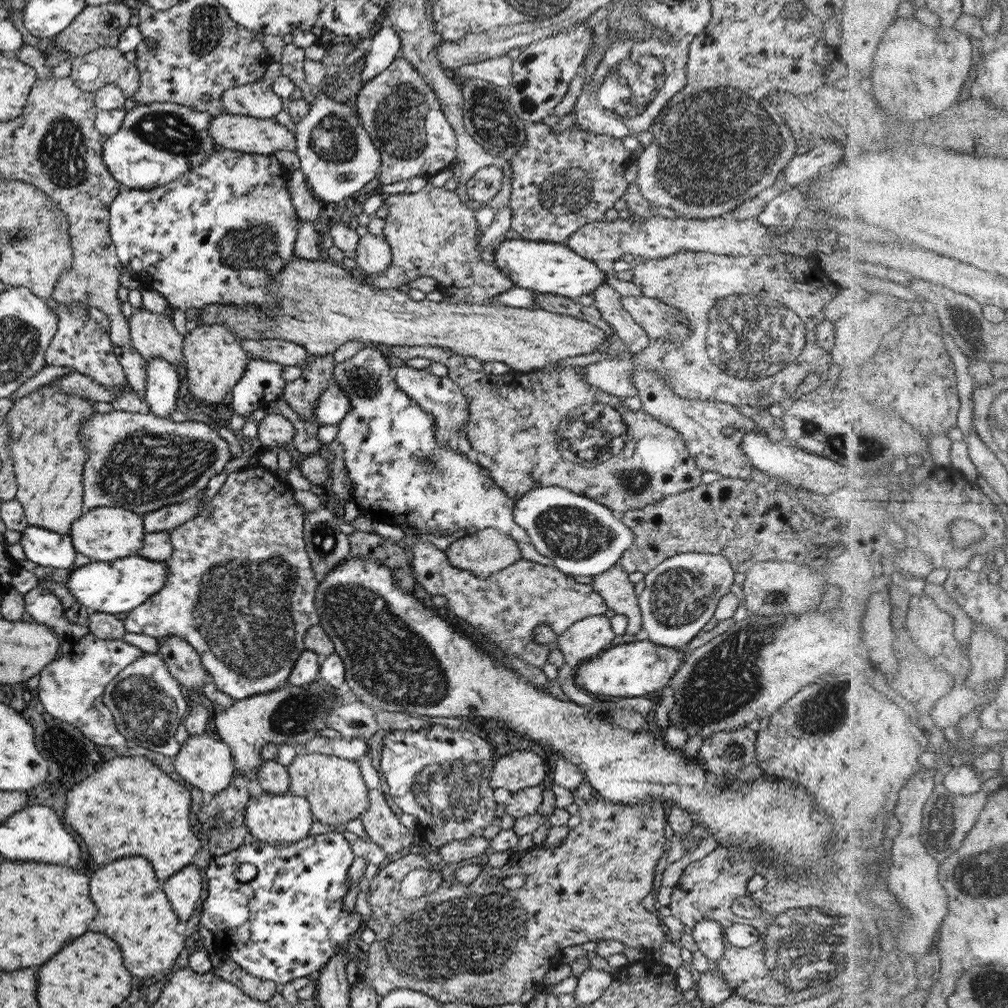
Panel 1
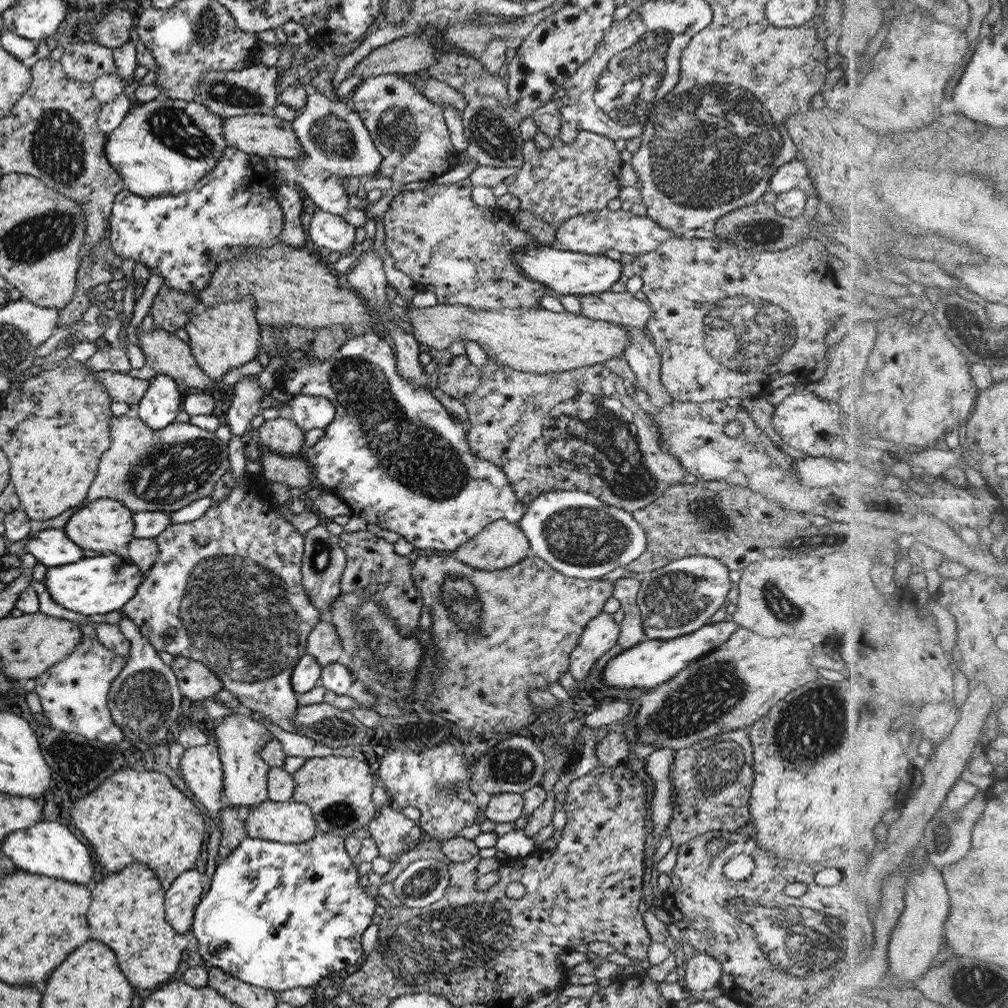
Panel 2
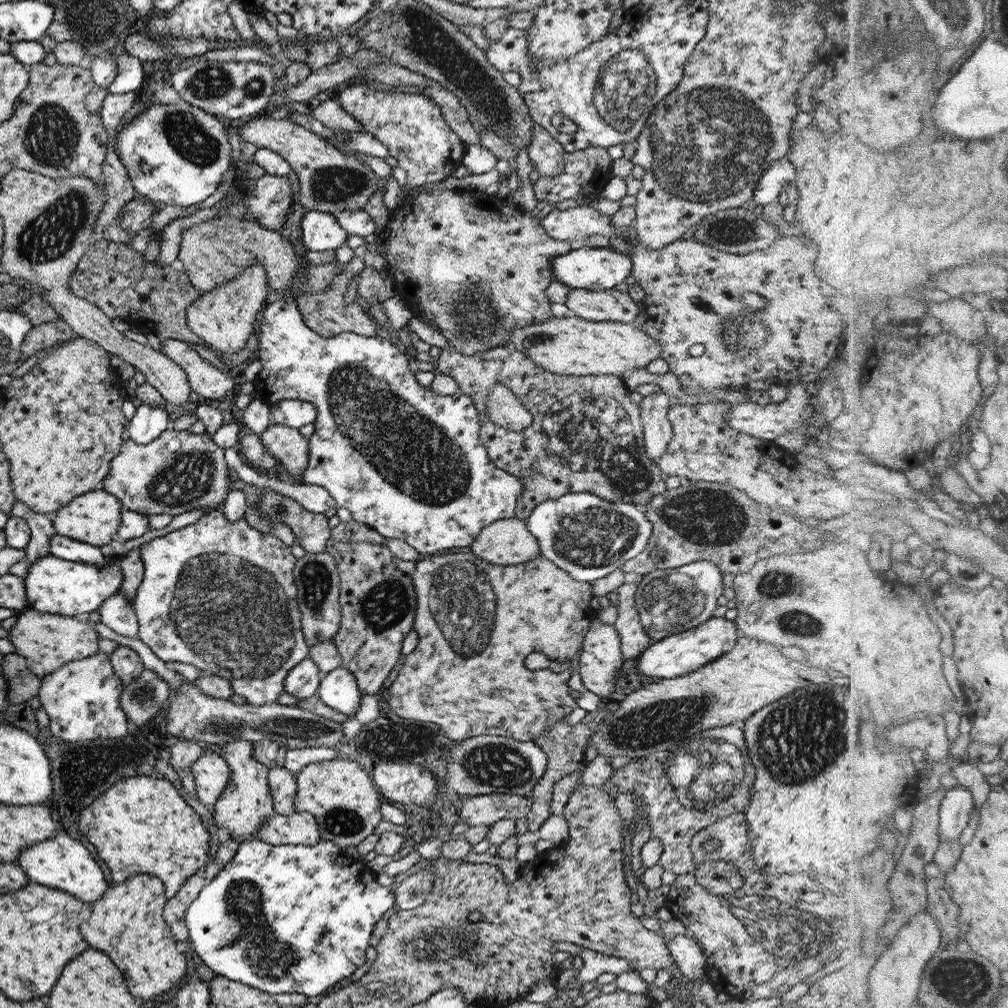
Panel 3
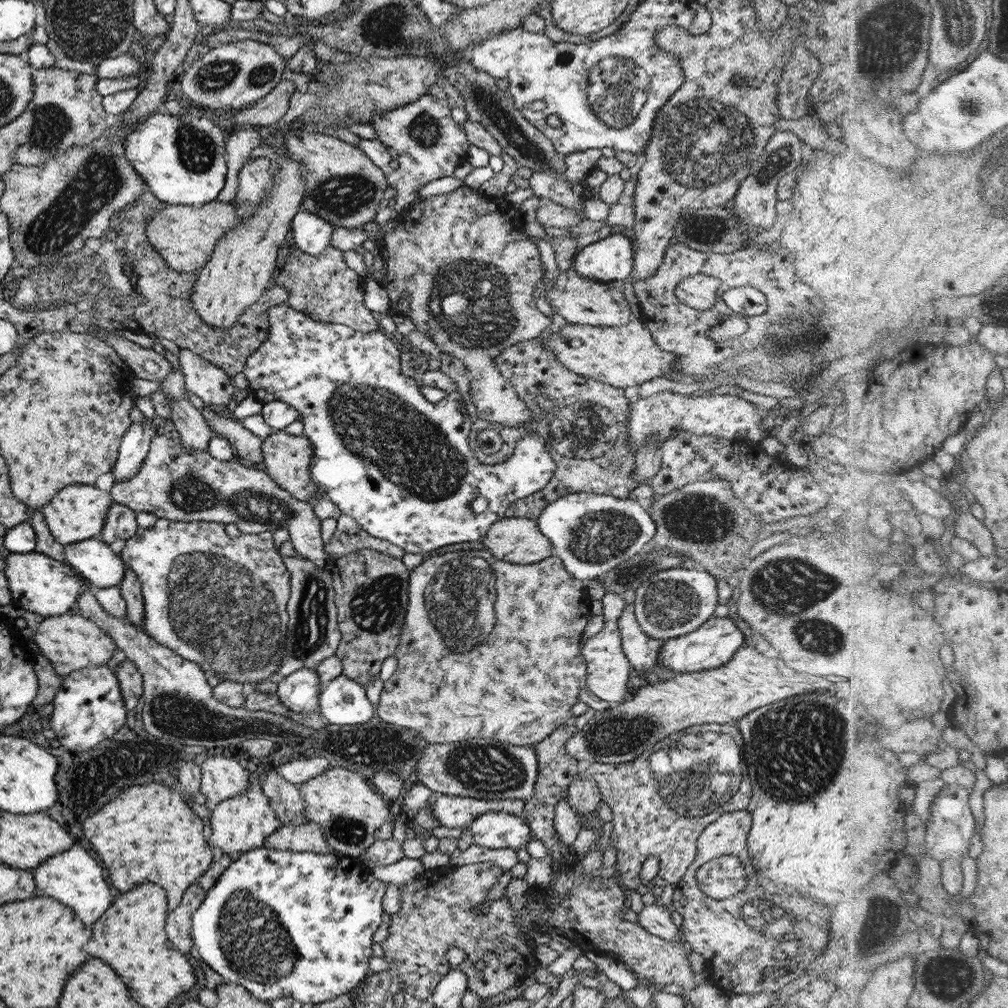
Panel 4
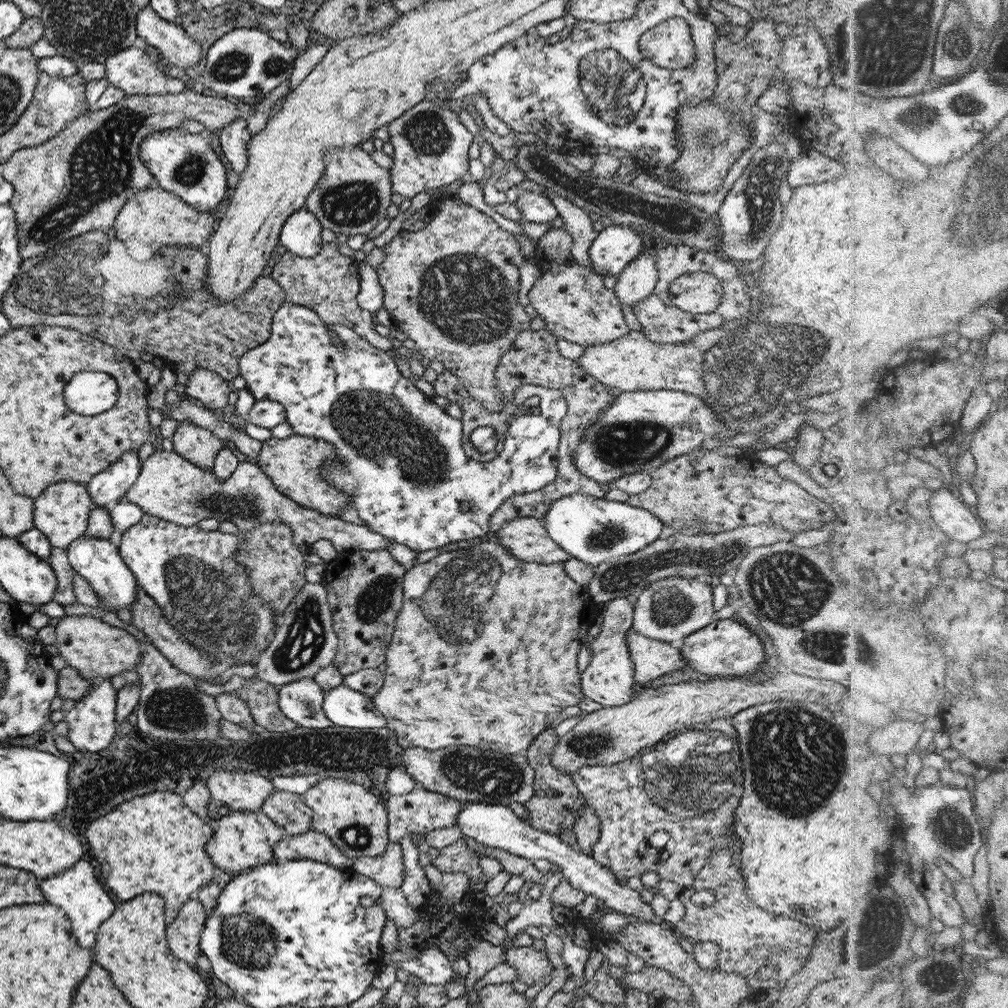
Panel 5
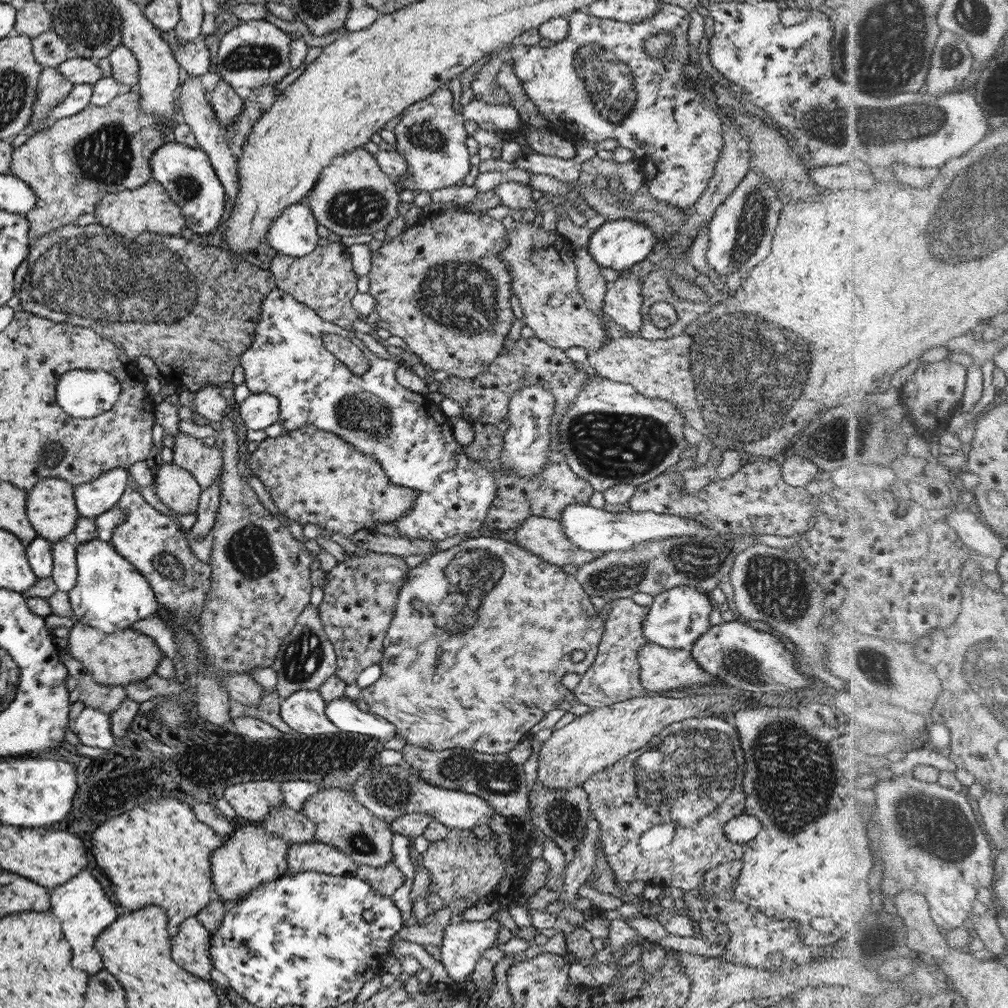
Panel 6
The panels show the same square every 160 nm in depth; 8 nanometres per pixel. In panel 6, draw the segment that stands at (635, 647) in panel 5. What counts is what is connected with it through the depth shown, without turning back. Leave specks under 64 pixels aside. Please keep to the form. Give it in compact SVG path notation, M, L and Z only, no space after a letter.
M645 643L637 652L637 663L639 664L639 683L644 690L651 692L683 692L693 685L714 685L716 681L693 661L691 652L687 650L663 648L655 643Z

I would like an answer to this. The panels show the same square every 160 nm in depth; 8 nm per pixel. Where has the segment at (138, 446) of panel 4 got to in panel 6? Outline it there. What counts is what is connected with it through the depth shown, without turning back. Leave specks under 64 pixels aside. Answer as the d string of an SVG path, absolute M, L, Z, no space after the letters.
M114 468L101 473L95 480L75 485L73 496L79 517L93 519L115 506L128 486L128 471Z

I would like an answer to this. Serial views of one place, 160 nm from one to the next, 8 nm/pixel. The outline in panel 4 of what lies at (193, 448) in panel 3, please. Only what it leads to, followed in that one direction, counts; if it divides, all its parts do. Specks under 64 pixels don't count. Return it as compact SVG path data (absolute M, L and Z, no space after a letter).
M167 433L155 435L150 440L147 455L135 474L123 482L113 483L109 492L111 501L134 511L155 515L158 519L220 522L223 525L231 523L235 524L241 533L247 534L265 531L272 533L277 528L285 528L297 555L304 556L319 569L325 567L328 556L323 551L324 544L321 542L321 520L312 512L311 504L297 500L290 492L279 488L265 471L253 469L237 459L217 460L209 456L206 450L187 450L183 447L177 436L169 437Z

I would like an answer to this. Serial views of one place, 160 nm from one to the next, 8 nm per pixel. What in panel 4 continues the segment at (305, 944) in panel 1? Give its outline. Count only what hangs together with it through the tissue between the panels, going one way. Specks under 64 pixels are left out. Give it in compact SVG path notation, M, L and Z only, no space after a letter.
M265 845L243 851L232 858L227 868L219 875L215 884L207 890L199 906L190 914L191 943L197 948L200 958L223 978L224 982L242 986L250 992L253 998L269 1003L275 998L289 997L299 1001L300 1004L317 1004L325 1002L341 994L357 990L361 982L365 982L365 975L369 971L369 957L373 932L381 927L381 898L385 894L386 885L377 880L371 873L369 865L366 866L358 857L340 856L335 853L315 854L310 852L295 852L288 850L273 850Z

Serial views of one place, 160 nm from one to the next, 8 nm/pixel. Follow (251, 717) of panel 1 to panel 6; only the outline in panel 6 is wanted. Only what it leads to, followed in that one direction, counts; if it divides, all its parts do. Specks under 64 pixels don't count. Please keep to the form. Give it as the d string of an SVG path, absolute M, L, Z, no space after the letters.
M240 821L234 824L232 833L209 853L212 894L217 894L228 909L251 889L284 875L287 845L279 835L269 834L259 823Z

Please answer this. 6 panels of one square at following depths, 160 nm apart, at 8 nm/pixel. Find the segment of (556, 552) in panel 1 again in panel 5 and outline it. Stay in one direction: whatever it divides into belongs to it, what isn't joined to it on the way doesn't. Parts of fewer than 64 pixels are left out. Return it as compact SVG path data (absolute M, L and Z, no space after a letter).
M579 493L564 496L552 502L542 521L548 537L554 540L569 558L576 558L587 566L597 566L607 559L633 554L645 548L650 542L659 539L662 526L662 522L654 514L636 506L629 506L625 501L609 501Z

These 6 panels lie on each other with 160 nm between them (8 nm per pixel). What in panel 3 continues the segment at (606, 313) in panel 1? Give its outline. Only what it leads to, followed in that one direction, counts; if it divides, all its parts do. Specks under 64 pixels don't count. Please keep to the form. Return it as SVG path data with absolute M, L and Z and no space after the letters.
M657 392L644 396L639 403L644 451L649 461L654 463L672 437L672 428L666 417L671 405L668 397Z

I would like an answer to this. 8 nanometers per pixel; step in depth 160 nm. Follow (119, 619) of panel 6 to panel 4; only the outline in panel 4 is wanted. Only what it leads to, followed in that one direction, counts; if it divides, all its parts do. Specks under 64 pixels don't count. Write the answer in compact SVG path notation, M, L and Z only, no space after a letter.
M99 538L64 544L66 564L75 569L93 588L115 587L122 579L125 564Z

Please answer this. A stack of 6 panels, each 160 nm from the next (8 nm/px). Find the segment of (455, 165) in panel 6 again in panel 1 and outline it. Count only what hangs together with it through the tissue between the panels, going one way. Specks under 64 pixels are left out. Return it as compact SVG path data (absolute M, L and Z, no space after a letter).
M396 58L389 66L365 81L356 98L359 124L370 138L381 157L379 185L394 184L414 176L432 177L448 169L455 158L456 138L445 118L436 94L424 78L403 58Z

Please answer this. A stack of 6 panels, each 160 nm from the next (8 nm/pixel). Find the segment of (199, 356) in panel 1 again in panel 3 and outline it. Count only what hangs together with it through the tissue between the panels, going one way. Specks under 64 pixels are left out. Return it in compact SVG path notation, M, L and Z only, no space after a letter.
M254 262L235 278L218 284L213 290L203 291L185 312L187 328L204 344L208 344L218 352L224 354L238 352L246 345L253 332L255 316L261 312L261 306L264 306L263 300L267 296L267 291L263 267Z

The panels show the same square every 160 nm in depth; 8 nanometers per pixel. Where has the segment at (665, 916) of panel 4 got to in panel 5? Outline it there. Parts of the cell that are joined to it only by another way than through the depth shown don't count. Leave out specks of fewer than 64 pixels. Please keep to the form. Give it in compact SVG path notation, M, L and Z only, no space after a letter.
M457 801L461 806L458 812L455 826L460 828L463 836L473 838L476 843L483 844L501 850L509 854L530 859L532 862L538 858L545 858L557 866L562 876L570 885L584 894L592 894L605 910L616 910L630 917L645 923L658 921L657 916L649 905L641 899L638 892L629 889L625 885L615 883L615 877L604 866L595 862L590 854L585 854L578 849L570 849L558 836L547 834L537 830L526 821L516 816L508 807L502 805L487 805L484 803L469 803Z

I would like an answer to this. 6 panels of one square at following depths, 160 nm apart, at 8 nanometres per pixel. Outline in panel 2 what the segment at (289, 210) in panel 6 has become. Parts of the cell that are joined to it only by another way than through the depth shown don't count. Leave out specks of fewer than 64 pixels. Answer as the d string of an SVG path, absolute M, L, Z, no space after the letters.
M317 209L310 218L307 234L312 251L326 248L331 253L342 253L353 243L355 228L341 216Z

